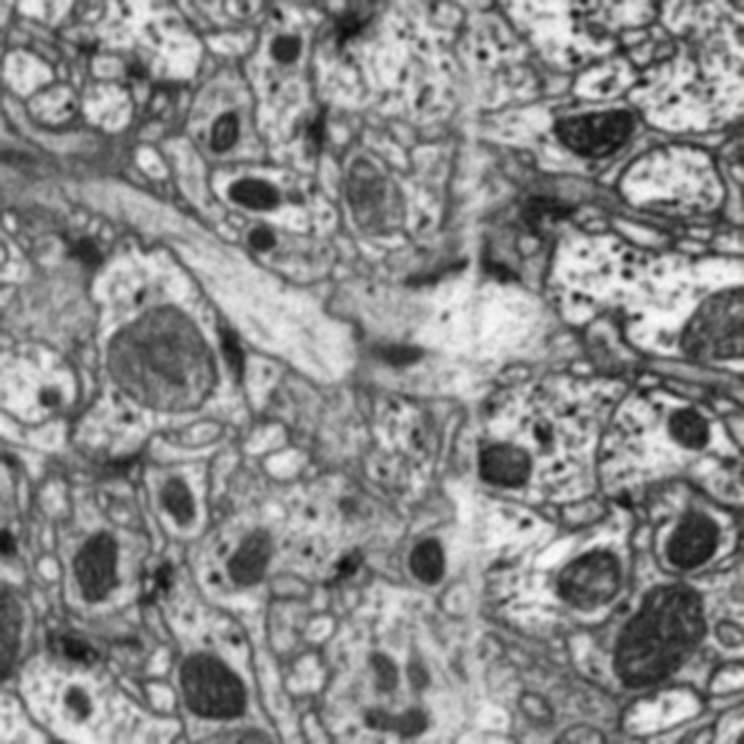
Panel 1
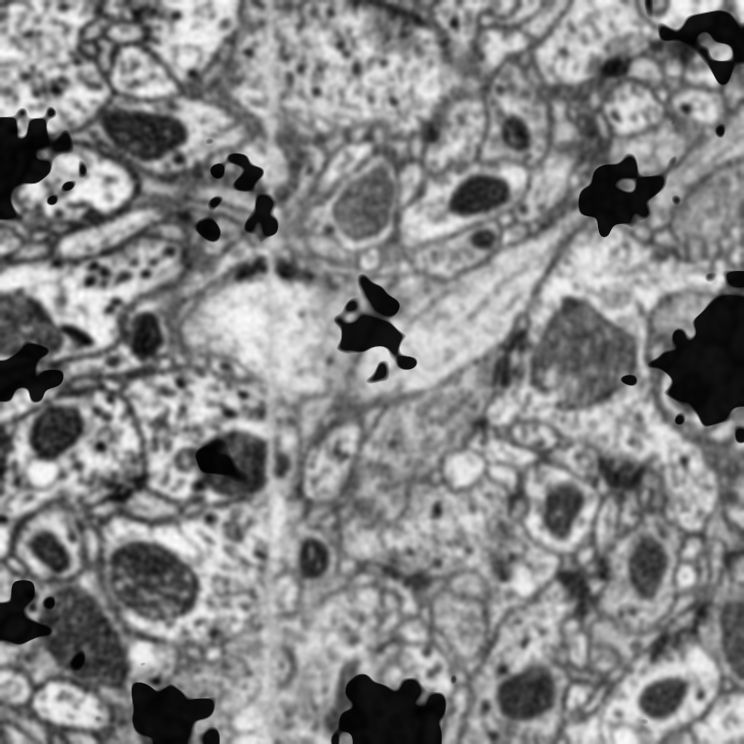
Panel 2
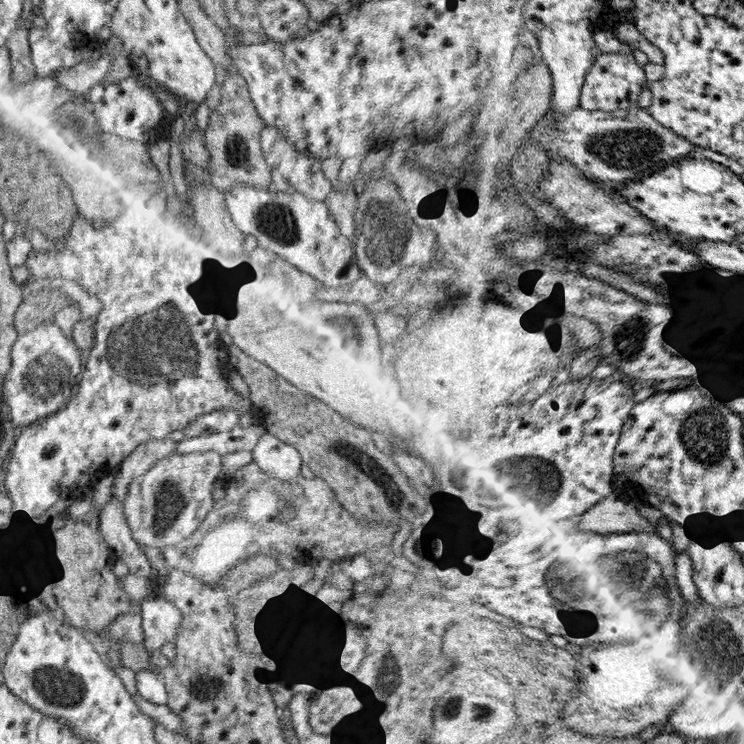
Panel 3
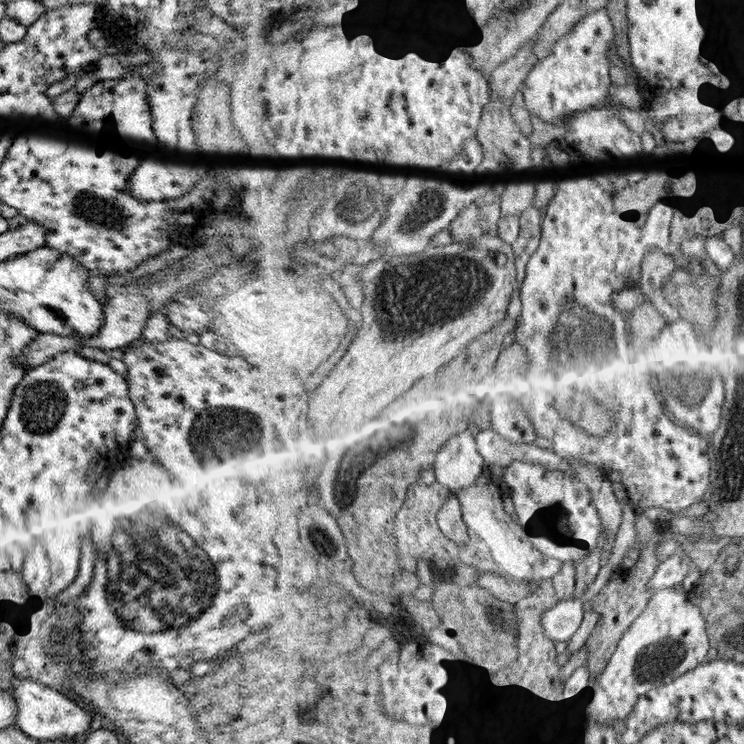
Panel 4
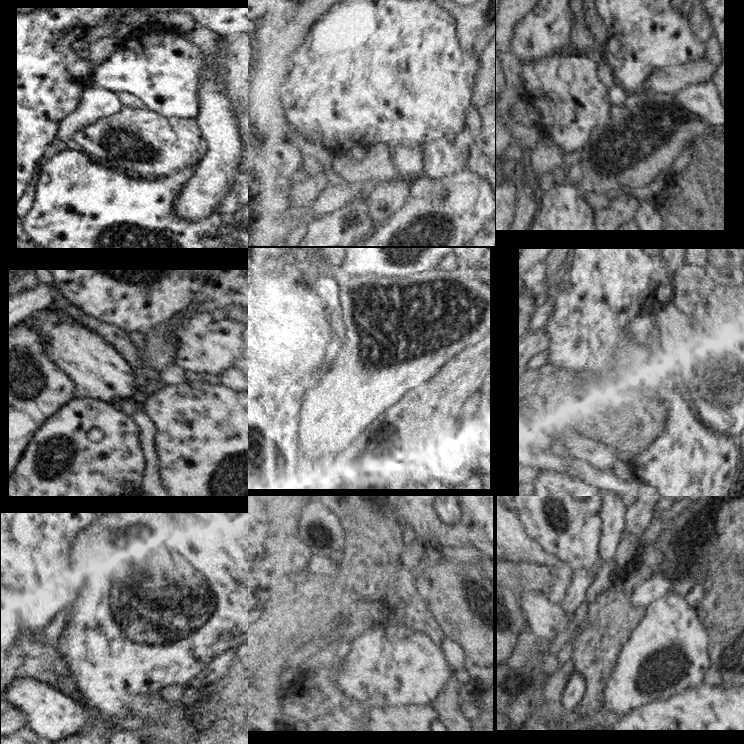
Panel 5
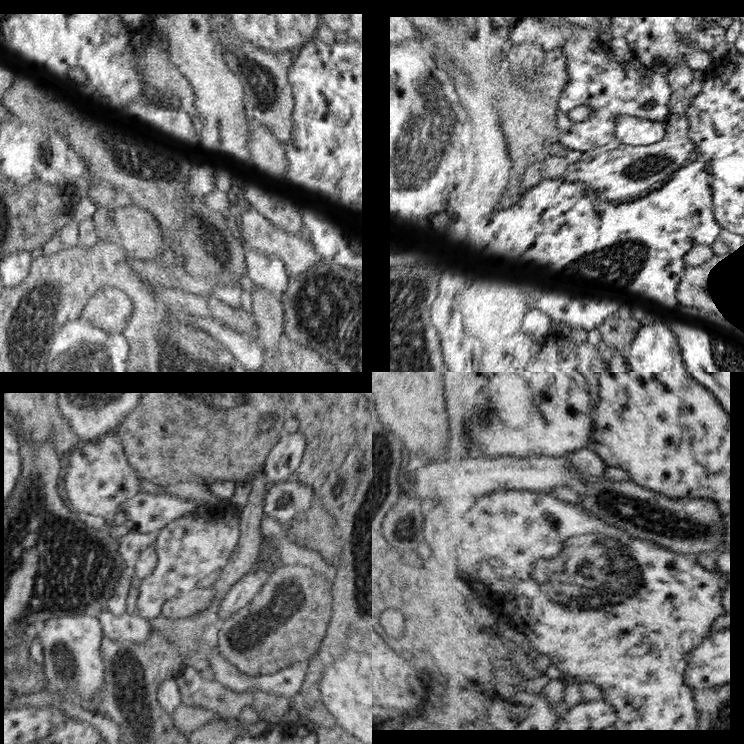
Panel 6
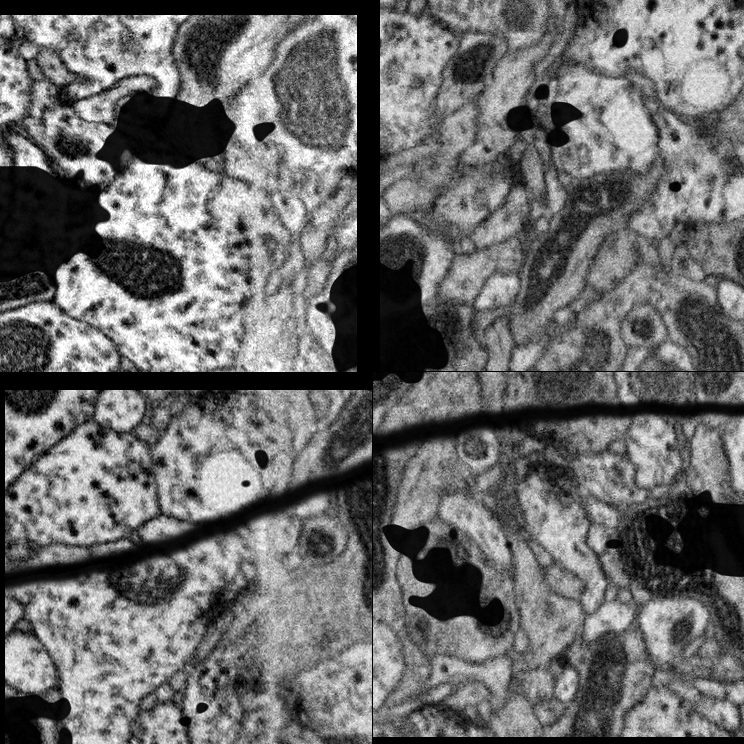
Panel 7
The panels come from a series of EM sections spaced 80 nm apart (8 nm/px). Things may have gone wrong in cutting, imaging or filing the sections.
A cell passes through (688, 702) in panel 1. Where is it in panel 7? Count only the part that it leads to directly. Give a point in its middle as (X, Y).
(23, 664)

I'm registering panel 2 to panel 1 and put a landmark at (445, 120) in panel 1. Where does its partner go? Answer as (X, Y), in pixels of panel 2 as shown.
(298, 120)

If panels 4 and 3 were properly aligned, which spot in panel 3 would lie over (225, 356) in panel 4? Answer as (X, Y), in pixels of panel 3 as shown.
(523, 400)

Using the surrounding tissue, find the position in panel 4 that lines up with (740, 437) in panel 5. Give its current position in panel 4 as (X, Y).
(708, 436)

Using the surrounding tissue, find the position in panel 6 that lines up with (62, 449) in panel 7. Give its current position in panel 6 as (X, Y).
(686, 385)

